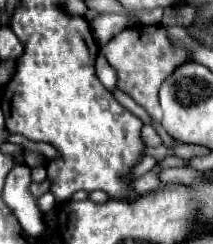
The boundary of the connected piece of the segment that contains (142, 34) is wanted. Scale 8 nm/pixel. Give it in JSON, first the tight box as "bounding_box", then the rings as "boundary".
{"bounding_box":[103,26,191,122],"boundary":[[[161,26],[125,28],[109,40],[109,44],[103,48],[103,52],[105,52],[105,58],[109,60],[109,64],[117,70],[119,90],[129,94],[137,104],[141,104],[153,116],[153,120],[161,122],[163,112],[161,112],[159,100],[157,100],[159,86],[177,64],[191,60],[189,54],[183,48],[175,48],[173,44],[169,44],[167,34]]]}

